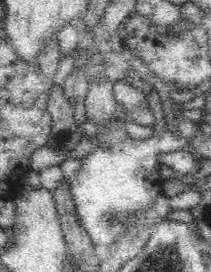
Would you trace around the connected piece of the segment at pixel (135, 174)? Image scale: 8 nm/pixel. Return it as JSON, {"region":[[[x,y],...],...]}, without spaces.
{"region":[[[121,120],[112,123],[110,132],[99,132],[95,122],[86,121],[80,127],[82,137],[98,142],[94,150],[81,159],[81,167],[74,172],[70,184],[71,198],[75,204],[75,216],[83,230],[87,232],[93,247],[110,247],[116,242],[118,236],[127,232],[136,232],[138,221],[136,215],[144,212],[163,195],[164,180],[159,177],[160,166],[156,156],[159,151],[177,151],[189,147],[187,139],[173,136],[166,132],[161,137],[148,139],[131,139],[119,129]]]}

